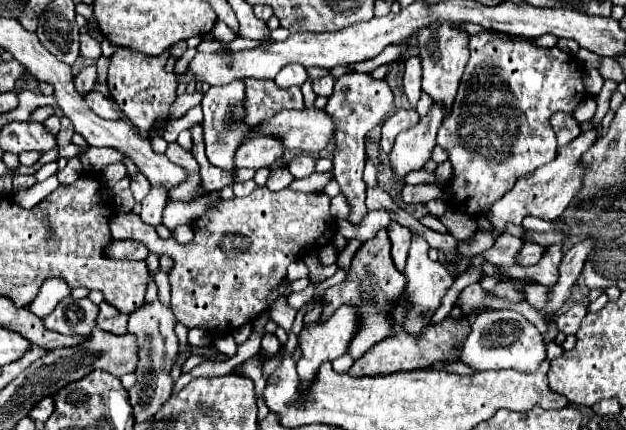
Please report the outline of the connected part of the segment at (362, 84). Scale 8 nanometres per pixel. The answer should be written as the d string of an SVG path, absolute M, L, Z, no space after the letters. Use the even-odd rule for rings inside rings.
M349 72L337 78L333 96L325 110L335 120L335 158L333 158L333 178L341 186L343 196L351 204L349 222L357 224L365 214L365 182L363 182L363 166L365 166L365 134L383 122L383 118L393 108L393 90L385 82L385 78L373 78L371 74Z

